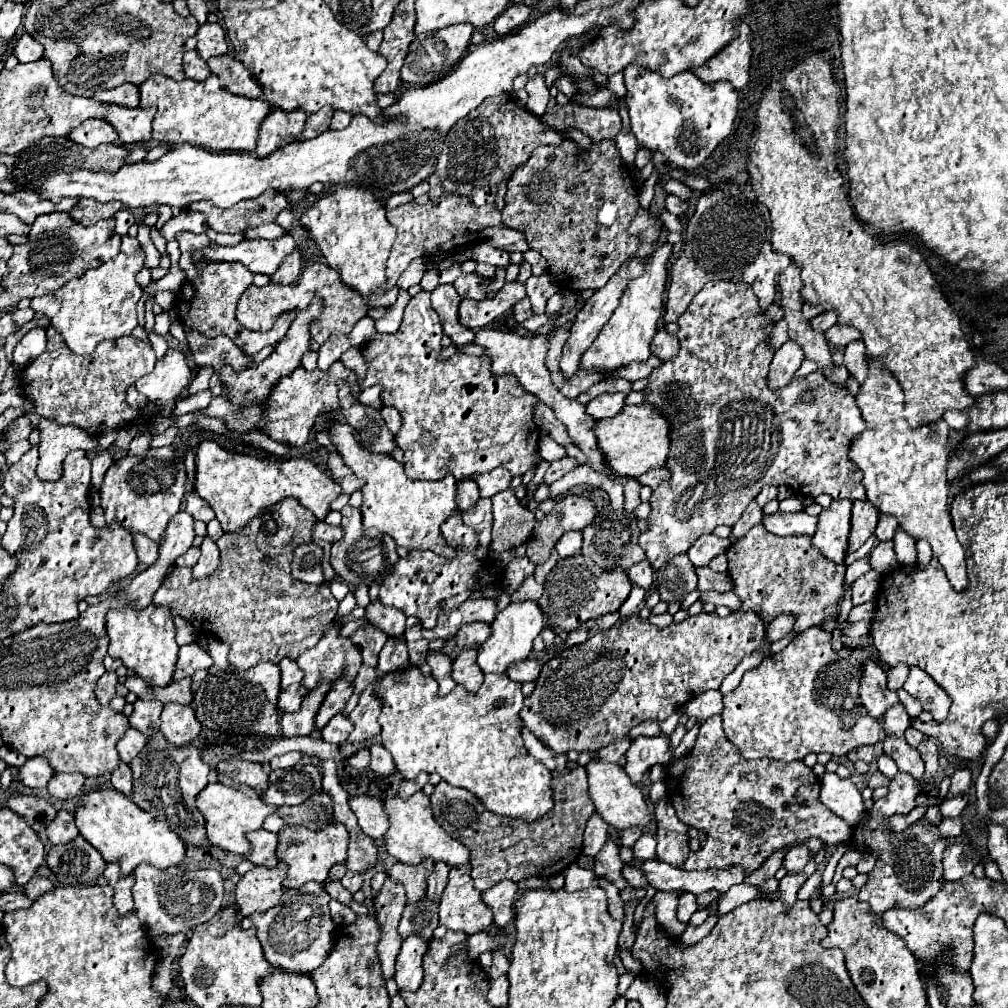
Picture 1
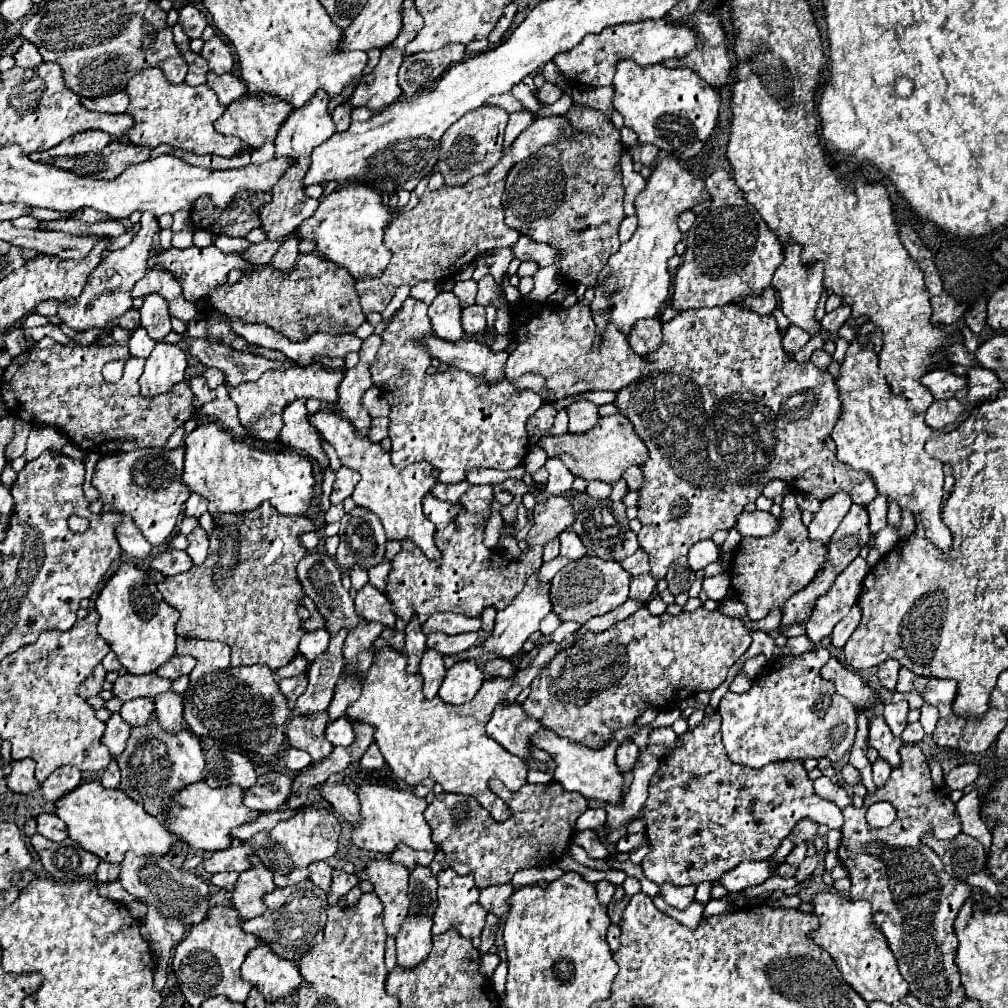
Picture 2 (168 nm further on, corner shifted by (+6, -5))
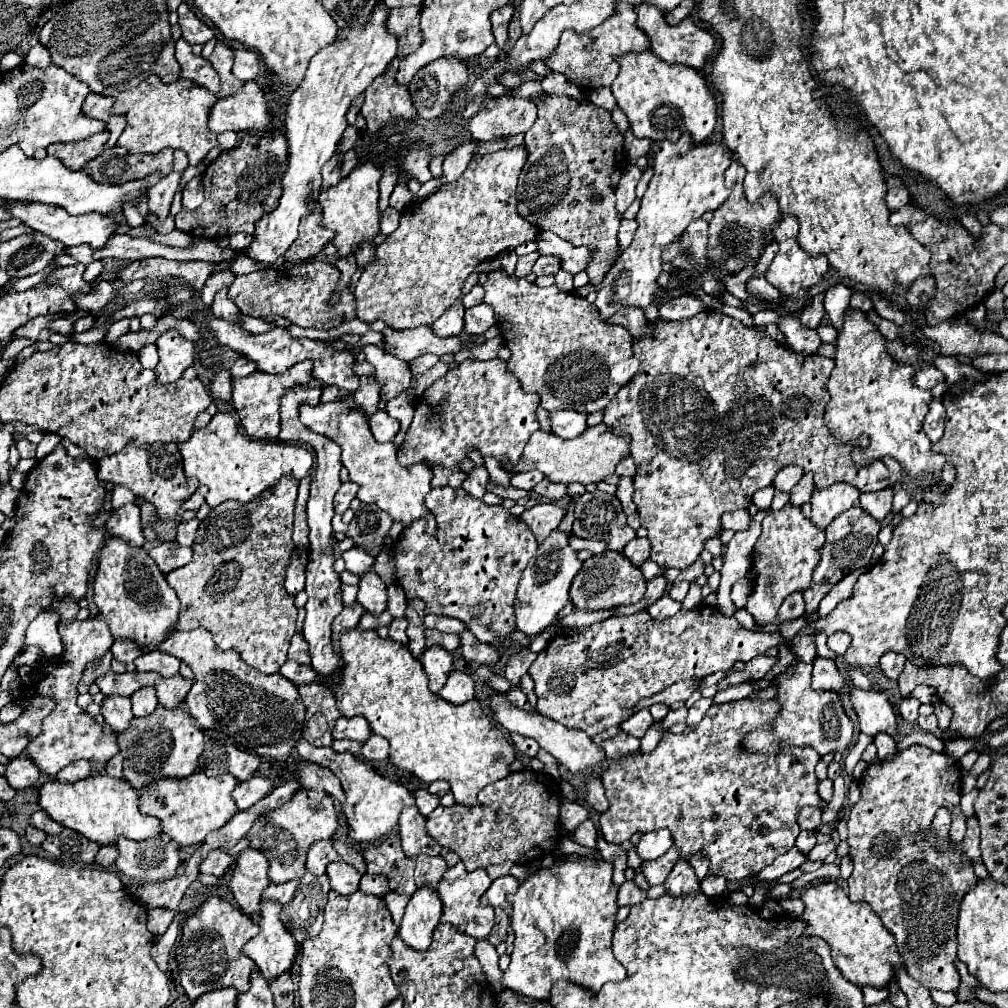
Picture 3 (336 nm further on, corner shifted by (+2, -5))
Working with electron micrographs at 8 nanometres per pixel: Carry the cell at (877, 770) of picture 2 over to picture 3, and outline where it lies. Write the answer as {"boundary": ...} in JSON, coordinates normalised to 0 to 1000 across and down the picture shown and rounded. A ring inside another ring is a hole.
{"boundary":[[[878,727],[868,731],[868,739],[870,739],[870,745],[872,745],[872,753],[882,753],[882,751],[886,751],[886,747],[890,747],[888,733],[878,729]]]}

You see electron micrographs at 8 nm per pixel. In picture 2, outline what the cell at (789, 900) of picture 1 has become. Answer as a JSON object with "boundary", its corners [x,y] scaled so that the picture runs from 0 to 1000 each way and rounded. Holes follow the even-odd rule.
{"boundary":[[[799,850],[799,854],[793,858],[789,870],[793,876],[797,876],[809,862],[811,862],[811,856],[813,856],[813,850]]]}

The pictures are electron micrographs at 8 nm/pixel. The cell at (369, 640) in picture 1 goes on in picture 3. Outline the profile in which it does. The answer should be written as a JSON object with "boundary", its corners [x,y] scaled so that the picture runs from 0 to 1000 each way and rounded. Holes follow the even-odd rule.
{"boundary":[[[339,579],[338,586],[338,592],[340,594],[341,602],[350,601],[350,598],[353,598],[355,581]]]}

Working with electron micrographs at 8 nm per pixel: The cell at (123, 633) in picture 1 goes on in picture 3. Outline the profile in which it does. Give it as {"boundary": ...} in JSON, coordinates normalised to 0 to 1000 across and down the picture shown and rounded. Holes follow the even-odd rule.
{"boundary":[[[108,533],[98,549],[92,576],[94,598],[100,614],[106,616],[110,630],[130,634],[140,642],[154,642],[172,626],[178,608],[178,594],[166,580],[164,570],[142,543],[128,543],[118,533]]]}

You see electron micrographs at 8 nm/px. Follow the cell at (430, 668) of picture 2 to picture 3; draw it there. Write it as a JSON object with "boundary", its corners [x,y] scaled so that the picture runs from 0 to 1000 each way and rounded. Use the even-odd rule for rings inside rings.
{"boundary":[[[426,642],[422,644],[422,648],[418,650],[418,658],[420,664],[426,672],[426,684],[430,688],[436,688],[438,682],[441,680],[445,668],[447,668],[447,660],[449,660],[449,650],[438,642]]]}

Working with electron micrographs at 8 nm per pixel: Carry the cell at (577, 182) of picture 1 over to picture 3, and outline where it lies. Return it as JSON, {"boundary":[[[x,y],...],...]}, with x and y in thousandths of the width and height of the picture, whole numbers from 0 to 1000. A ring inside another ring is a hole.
{"boundary":[[[525,96],[533,104],[533,120],[521,132],[521,144],[525,150],[523,162],[515,174],[513,186],[513,209],[525,221],[533,221],[541,229],[549,229],[557,237],[564,239],[566,243],[580,243],[590,247],[586,261],[582,263],[584,281],[596,287],[596,279],[608,261],[608,253],[614,249],[612,229],[614,229],[614,215],[610,207],[610,188],[620,170],[620,154],[618,154],[618,134],[612,124],[606,120],[602,108],[586,106],[584,100],[572,100],[568,96]]]}

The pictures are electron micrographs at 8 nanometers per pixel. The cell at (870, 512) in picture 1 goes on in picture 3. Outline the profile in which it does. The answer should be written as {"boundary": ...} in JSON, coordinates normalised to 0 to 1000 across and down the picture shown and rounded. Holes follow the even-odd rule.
{"boundary":[[[844,503],[842,507],[830,511],[830,515],[818,525],[818,541],[813,545],[813,561],[807,566],[807,576],[805,582],[797,588],[799,594],[799,606],[805,610],[811,606],[813,596],[818,592],[818,588],[822,588],[822,584],[834,576],[834,572],[838,572],[838,568],[844,568],[846,564],[854,564],[860,563],[864,559],[866,553],[866,543],[870,541],[870,531],[872,531],[874,519],[866,517],[866,513],[862,513],[862,509],[856,509],[854,503]]]}

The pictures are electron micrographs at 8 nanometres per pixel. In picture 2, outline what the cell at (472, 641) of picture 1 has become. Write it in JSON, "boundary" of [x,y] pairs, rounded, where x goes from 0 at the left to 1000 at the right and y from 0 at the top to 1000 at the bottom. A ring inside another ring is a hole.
{"boundary":[[[428,628],[426,630],[426,644],[432,644],[439,650],[449,650],[455,646],[461,646],[465,642],[469,642],[469,638],[473,636],[473,628],[455,628],[455,630],[441,630],[441,628]]]}

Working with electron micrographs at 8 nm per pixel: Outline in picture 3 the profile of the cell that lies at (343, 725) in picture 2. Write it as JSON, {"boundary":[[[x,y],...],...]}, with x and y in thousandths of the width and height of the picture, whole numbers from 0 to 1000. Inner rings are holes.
{"boundary":[[[336,711],[334,719],[330,723],[332,733],[352,733],[356,737],[362,737],[368,731],[368,721],[362,715],[362,711]]]}

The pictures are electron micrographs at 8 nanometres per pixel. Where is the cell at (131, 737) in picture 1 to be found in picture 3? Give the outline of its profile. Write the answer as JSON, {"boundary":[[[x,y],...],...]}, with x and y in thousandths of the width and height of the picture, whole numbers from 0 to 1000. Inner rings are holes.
{"boundary":[[[104,691],[100,697],[100,709],[104,711],[104,717],[112,721],[114,727],[124,725],[128,721],[128,715],[132,713],[130,693],[128,691]]]}

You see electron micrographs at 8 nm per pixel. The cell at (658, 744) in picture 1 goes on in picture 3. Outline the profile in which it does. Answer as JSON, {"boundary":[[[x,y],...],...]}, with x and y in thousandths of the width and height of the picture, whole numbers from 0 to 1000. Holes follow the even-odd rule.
{"boundary":[[[614,723],[614,727],[608,733],[602,733],[602,735],[596,737],[596,743],[600,745],[602,753],[616,753],[620,749],[632,747],[634,745],[634,739],[636,739],[636,735],[632,731],[622,729],[620,725]]]}

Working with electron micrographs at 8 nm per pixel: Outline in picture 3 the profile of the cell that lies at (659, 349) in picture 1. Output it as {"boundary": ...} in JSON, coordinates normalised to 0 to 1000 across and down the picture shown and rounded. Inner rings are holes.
{"boundary":[[[616,307],[616,311],[612,311],[612,314],[604,314],[602,318],[608,320],[608,322],[620,324],[632,336],[636,334],[636,330],[638,332],[644,332],[646,330],[644,322],[638,320],[640,318],[640,313],[638,313],[636,307]]]}

